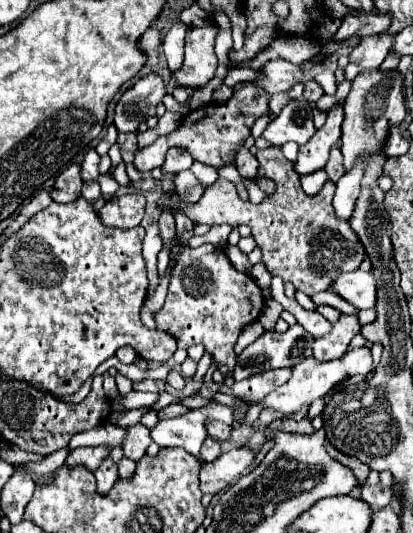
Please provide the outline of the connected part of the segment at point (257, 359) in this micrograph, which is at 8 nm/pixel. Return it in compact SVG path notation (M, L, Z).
M299 325L289 327L285 333L263 333L255 343L247 345L243 353L237 357L233 379L243 381L251 375L269 369L295 367L295 363L301 363L301 359L311 357L311 343L313 335L309 335Z

